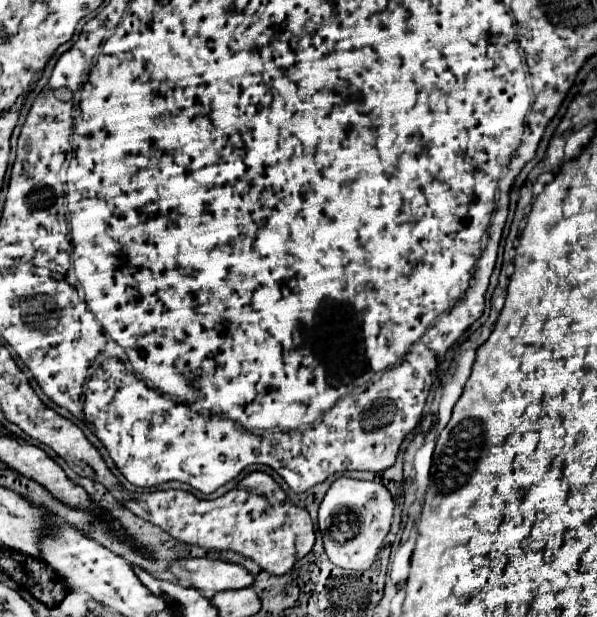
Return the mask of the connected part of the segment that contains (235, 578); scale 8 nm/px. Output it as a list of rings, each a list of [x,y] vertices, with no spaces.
[[[178,559],[172,563],[170,571],[180,581],[192,581],[192,587],[200,589],[206,597],[254,585],[254,575],[246,567],[220,559]]]

